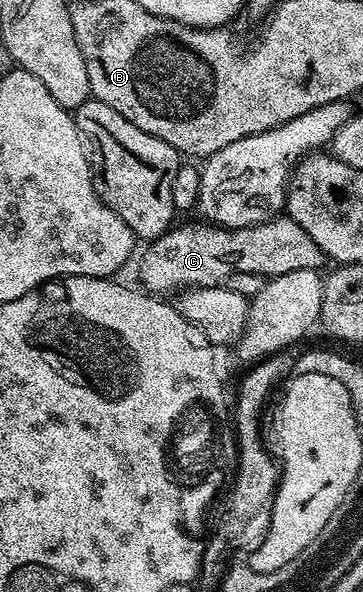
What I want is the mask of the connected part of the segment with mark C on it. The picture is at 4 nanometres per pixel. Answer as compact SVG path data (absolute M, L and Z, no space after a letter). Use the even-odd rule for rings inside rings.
M282 214L250 228L218 228L215 224L196 222L170 227L158 240L144 245L145 253L137 264L140 287L149 294L180 293L187 288L215 288L233 271L247 271L264 278L288 274L293 270L320 269L327 257L319 246L295 222Z

